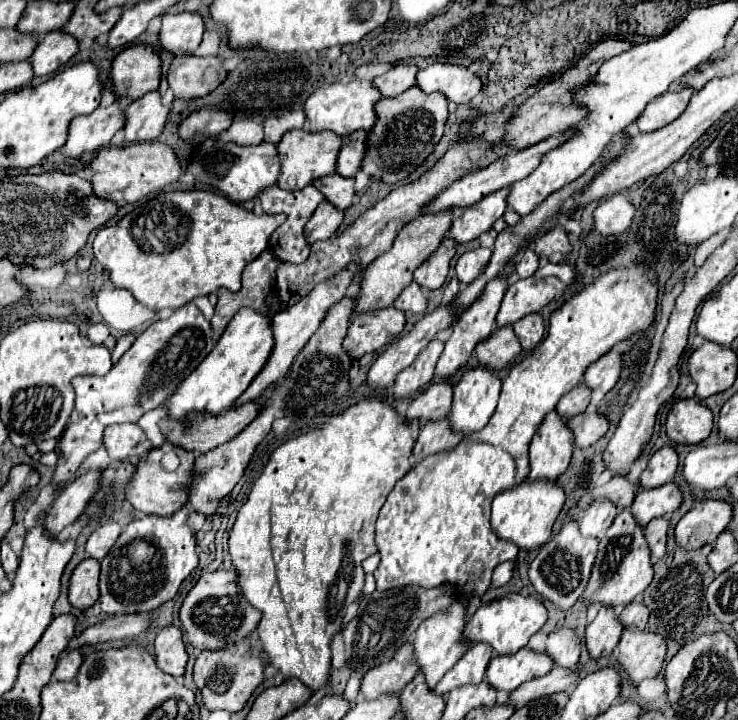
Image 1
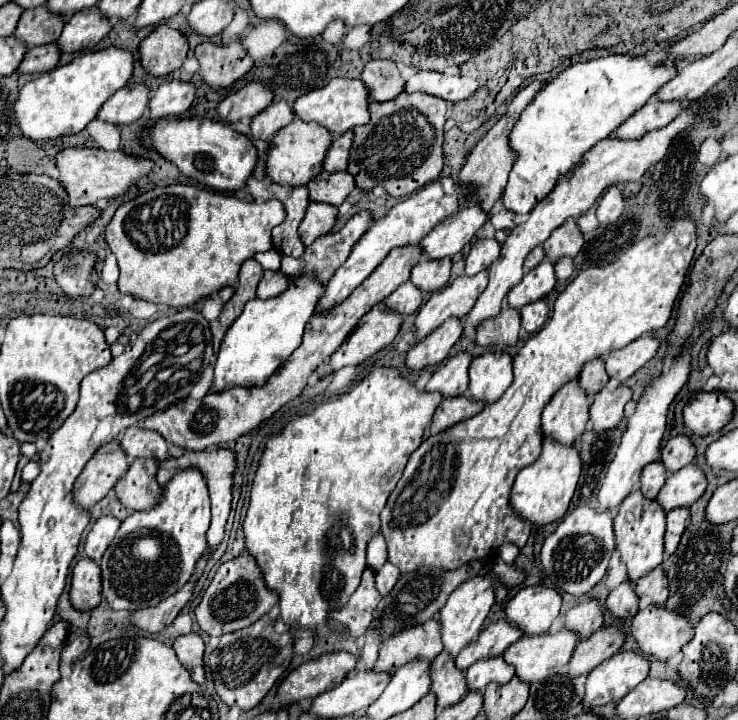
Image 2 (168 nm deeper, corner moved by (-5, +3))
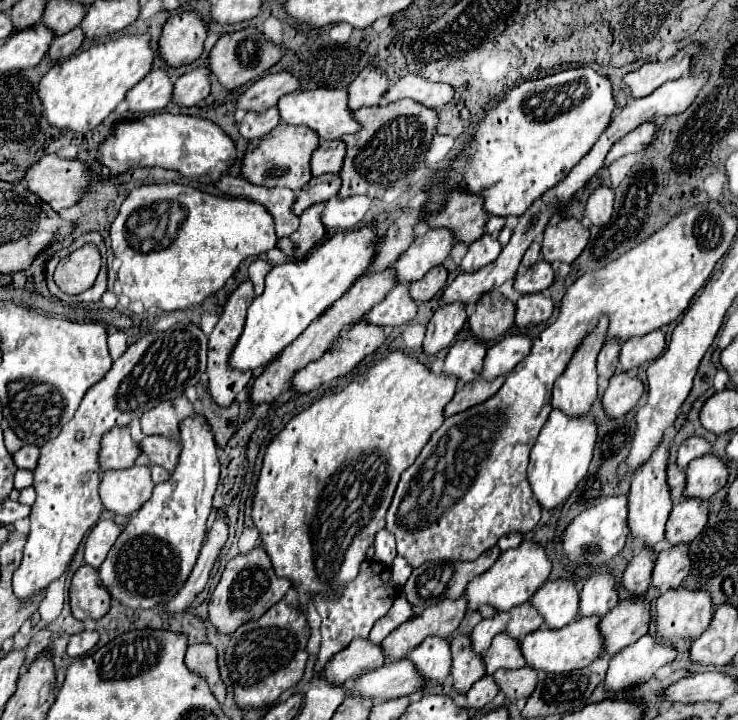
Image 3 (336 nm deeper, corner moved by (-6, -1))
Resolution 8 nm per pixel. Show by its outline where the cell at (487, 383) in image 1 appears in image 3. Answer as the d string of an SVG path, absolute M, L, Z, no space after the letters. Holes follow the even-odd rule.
M504 334L500 342L488 348L482 376L486 380L494 380L496 376L510 374L524 356L530 354L532 338L528 334Z

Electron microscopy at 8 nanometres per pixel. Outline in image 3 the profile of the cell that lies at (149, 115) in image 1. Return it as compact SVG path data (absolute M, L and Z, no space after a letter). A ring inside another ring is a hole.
M198 66L174 82L174 102L180 106L194 106L196 102L208 98L210 94L210 70L208 66Z

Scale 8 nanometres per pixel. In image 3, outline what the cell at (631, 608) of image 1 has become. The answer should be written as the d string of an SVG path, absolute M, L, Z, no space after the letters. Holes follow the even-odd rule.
M690 544L686 546L670 546L658 554L654 572L652 572L652 586L664 590L678 588L684 578L688 576L688 570L692 568L690 560Z

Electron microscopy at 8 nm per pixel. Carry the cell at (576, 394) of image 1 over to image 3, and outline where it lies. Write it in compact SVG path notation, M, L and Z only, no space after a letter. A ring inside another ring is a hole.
M608 338L598 354L598 376L602 380L610 380L618 370L618 364L620 364L618 354L620 354L618 338Z

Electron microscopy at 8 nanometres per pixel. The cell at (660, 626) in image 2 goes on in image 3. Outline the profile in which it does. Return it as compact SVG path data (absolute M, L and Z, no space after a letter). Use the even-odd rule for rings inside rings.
M684 586L676 590L666 590L656 600L656 614L658 614L656 636L664 638L666 642L676 642L678 638L698 638L710 624L714 612L716 612L716 606L712 606L712 598L708 590L688 590Z

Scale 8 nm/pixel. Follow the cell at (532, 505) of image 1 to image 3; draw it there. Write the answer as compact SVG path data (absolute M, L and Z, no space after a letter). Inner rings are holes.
M556 408L550 412L532 448L530 464L528 464L528 480L542 508L552 510L558 504L562 504L570 496L570 492L576 488L576 484L586 476L596 438L598 438L596 418L592 416L568 418L562 410L556 410Z

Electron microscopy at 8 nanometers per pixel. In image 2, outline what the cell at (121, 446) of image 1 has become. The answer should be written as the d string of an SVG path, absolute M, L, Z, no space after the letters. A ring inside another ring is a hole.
M131 426L121 434L121 448L129 458L139 456L155 456L157 460L165 460L169 456L169 446L153 430L145 430L139 426Z

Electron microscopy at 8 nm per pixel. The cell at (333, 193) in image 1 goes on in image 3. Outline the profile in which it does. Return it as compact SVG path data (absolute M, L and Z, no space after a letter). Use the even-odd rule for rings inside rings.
M322 174L318 178L312 178L310 180L310 186L306 184L298 196L296 196L296 202L292 204L292 212L296 216L300 216L308 206L312 204L318 204L318 202L326 202L328 198L336 196L338 190L340 190L340 176L338 174Z

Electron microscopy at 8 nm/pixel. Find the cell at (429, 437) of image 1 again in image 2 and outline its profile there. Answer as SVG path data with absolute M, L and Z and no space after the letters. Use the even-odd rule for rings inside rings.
M467 396L459 398L445 398L441 400L439 408L435 410L433 422L431 422L431 434L439 434L467 418L473 418L483 410L483 402L471 402Z

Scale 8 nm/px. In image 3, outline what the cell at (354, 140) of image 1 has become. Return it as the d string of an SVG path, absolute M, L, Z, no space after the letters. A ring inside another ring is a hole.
M324 140L318 144L318 148L312 152L312 162L310 162L310 170L314 176L320 174L338 174L344 162L344 154L346 154L346 146L340 140Z

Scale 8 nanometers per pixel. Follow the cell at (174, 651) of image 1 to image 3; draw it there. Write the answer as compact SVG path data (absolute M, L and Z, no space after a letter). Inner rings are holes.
M192 644L192 646L188 646L188 652L186 652L186 666L192 672L206 678L212 694L222 704L226 698L226 686L220 680L220 670L218 670L216 658L218 658L218 654L212 644Z

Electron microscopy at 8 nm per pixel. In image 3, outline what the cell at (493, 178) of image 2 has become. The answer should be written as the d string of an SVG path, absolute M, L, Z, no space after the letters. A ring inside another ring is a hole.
M456 190L440 212L432 212L426 218L430 228L448 228L454 232L458 244L470 244L484 234L488 212L482 198Z

